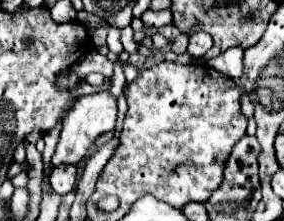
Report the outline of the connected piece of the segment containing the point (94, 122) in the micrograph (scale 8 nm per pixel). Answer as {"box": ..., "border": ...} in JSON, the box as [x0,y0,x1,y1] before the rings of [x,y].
{"box":[53,92,117,166],"border":[[[99,92],[93,96],[81,96],[79,100],[75,100],[73,108],[67,112],[67,116],[63,118],[63,130],[61,130],[61,138],[57,144],[57,150],[53,154],[53,166],[59,164],[79,164],[87,150],[95,144],[95,140],[109,132],[115,130],[115,122],[117,122],[117,98],[111,96],[111,92]]]}

